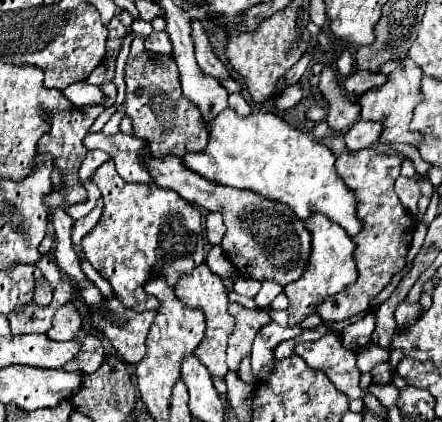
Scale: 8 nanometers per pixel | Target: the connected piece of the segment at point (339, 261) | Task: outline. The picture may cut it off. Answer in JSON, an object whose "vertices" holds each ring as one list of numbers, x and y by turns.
{"vertices":[[316,214,316,218,310,218,310,222,306,222,306,228,312,234,312,254,310,254,308,268,300,276,300,280,284,286,284,292,290,298,290,306,288,306,290,326,300,324,308,314,316,312,318,304,322,304,326,298,342,292,346,286,356,282,356,266,352,260,354,242,346,234,346,230,342,230,342,226,330,222,322,214]]}

